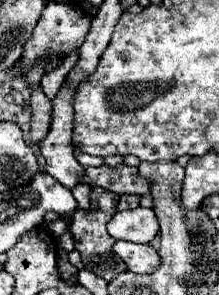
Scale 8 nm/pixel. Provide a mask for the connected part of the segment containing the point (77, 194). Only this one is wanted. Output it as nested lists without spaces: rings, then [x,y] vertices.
[[[78,183],[76,187],[72,187],[72,195],[74,195],[74,199],[78,201],[78,209],[84,209],[84,207],[86,207],[86,203],[90,203],[90,199],[88,199],[90,189],[92,189],[92,187],[82,185],[82,183]]]

